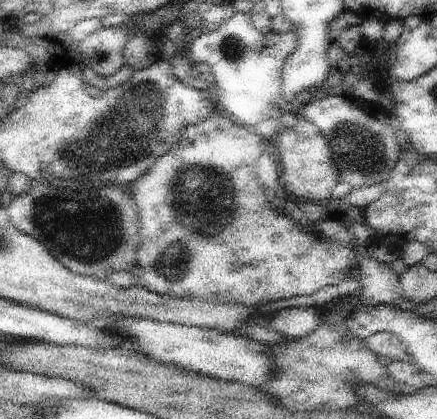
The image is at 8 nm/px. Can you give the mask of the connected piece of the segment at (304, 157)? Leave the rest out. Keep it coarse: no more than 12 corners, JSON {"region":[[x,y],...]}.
{"region":[[299,114],[274,138],[285,189],[329,199],[341,169],[317,125]]}

